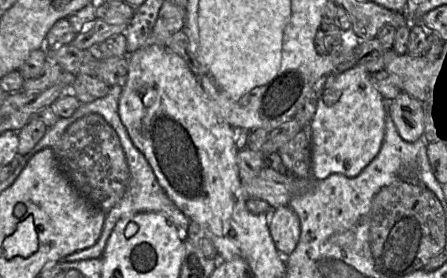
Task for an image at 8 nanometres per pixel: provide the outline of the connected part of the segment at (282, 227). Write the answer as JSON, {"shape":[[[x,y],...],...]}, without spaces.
{"shape":[[[288,205],[274,209],[269,215],[269,231],[277,251],[290,255],[300,238],[298,215]]]}

